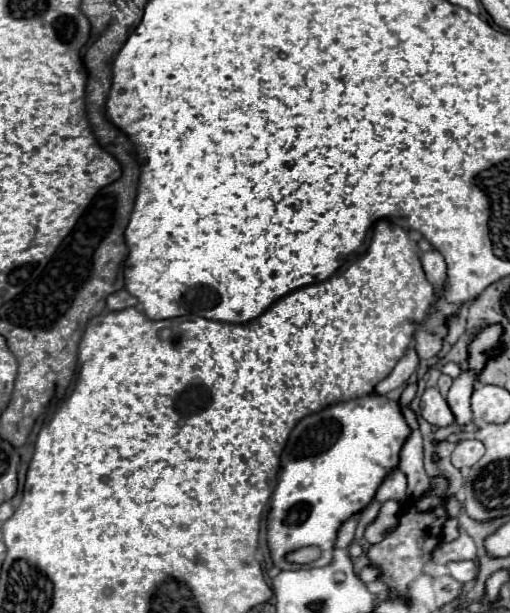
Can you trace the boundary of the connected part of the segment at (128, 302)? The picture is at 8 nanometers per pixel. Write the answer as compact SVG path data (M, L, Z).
M119 290L119 292L113 292L111 296L107 296L109 310L125 310L129 306L137 306L137 298L131 296L127 290Z

